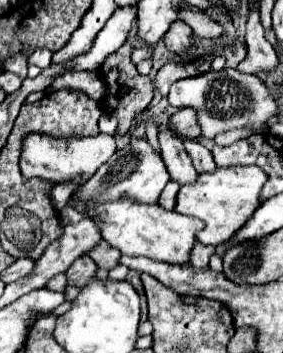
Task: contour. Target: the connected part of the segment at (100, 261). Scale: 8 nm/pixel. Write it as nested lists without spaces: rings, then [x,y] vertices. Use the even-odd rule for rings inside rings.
[[[100,242],[92,252],[88,252],[88,256],[100,266],[100,268],[104,268],[106,272],[110,272],[114,266],[118,266],[118,260],[120,260],[120,252],[118,252],[118,248],[114,248],[114,246],[110,246],[110,244],[106,244],[106,242]]]

